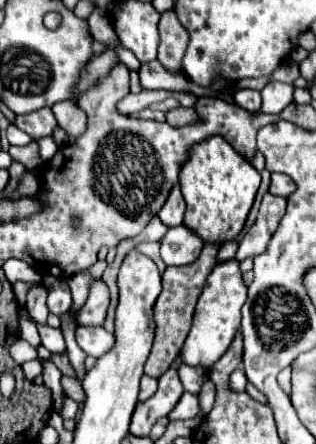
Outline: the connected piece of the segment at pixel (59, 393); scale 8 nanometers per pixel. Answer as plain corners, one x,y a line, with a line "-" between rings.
41,360
41,364
43,364
43,382
45,382
45,386
49,386
51,392
53,392
53,408
59,410
59,408
61,408
61,400
63,400
63,396
65,396
63,390
61,390
61,384
59,384
61,372
59,372
59,368
57,368
51,360

